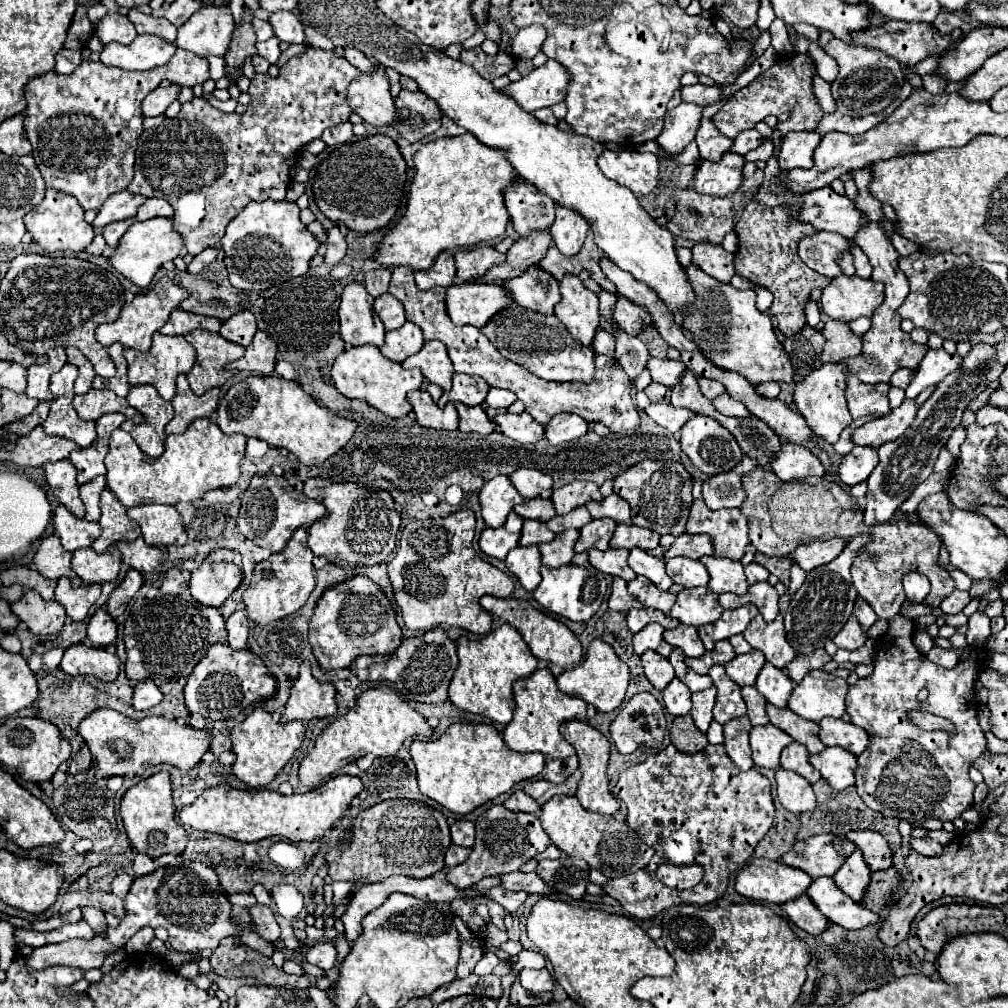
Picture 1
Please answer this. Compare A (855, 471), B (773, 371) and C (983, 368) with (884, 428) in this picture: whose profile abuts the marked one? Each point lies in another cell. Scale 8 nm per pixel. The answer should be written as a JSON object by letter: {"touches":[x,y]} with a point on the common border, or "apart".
{"A":{"touches":[867,445]},"B":"apart","C":{"touches":[904,431]}}

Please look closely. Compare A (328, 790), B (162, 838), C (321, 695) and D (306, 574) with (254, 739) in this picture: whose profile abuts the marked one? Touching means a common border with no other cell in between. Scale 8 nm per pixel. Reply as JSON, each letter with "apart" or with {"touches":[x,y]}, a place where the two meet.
{"A":{"touches":[255,787]},"B":"apart","C":{"touches":[292,721]},"D":"apart"}

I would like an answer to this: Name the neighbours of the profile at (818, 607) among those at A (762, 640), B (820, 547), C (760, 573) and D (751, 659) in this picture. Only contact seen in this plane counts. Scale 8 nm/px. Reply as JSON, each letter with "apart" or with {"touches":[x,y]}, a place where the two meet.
{"A":{"touches":[786,637]},"B":{"touches":[831,560]},"C":"apart","D":"apart"}

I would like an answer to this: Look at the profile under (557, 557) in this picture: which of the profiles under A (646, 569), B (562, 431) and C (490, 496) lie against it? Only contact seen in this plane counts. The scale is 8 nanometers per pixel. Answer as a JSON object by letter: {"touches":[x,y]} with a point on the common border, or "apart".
{"A":"apart","B":"apart","C":"apart"}

